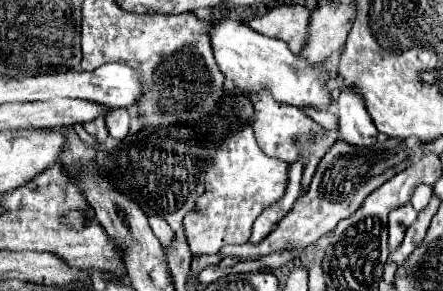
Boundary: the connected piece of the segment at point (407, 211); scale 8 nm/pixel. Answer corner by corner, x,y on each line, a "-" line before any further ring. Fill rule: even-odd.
405,204
389,214
389,248
395,250
405,236
405,230
417,220
417,212
411,204

